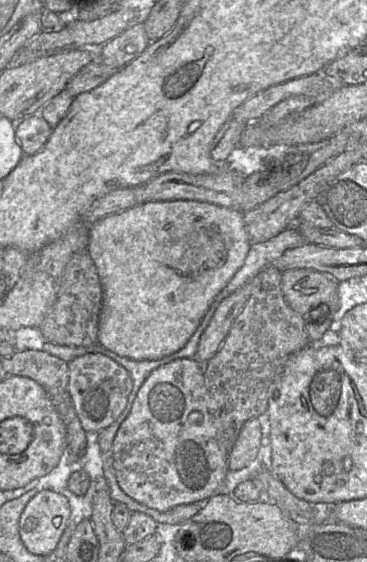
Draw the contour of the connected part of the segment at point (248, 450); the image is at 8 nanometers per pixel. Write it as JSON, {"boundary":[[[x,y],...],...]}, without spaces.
{"boundary":[[[257,417],[247,420],[240,429],[238,437],[228,457],[231,471],[242,469],[252,462],[261,444],[261,423]]]}

